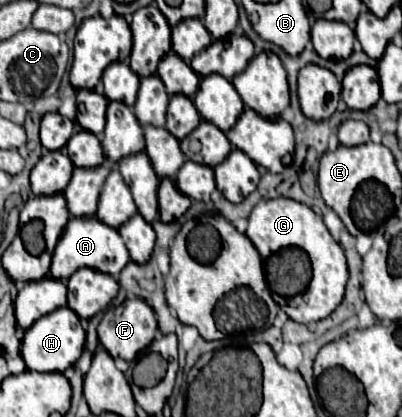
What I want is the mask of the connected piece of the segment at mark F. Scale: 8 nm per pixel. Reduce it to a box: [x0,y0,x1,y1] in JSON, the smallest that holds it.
[97,297,157,361]

